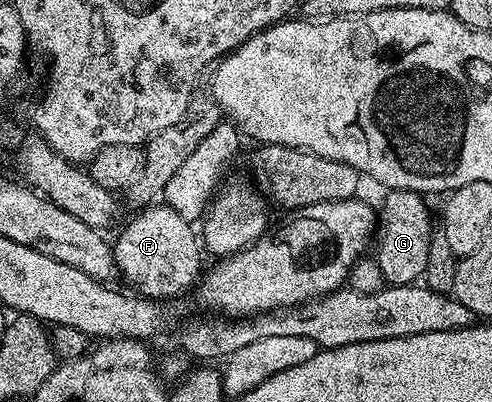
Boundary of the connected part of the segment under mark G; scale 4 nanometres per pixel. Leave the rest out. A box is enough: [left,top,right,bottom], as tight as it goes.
[376,190,436,286]

